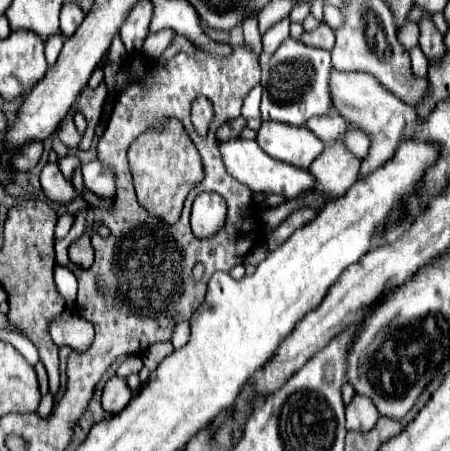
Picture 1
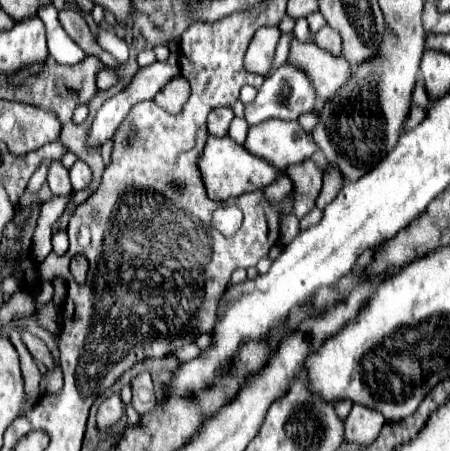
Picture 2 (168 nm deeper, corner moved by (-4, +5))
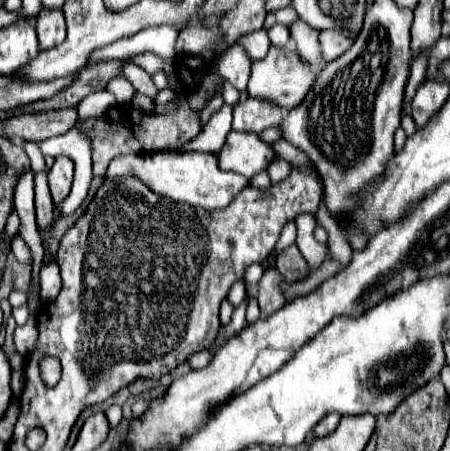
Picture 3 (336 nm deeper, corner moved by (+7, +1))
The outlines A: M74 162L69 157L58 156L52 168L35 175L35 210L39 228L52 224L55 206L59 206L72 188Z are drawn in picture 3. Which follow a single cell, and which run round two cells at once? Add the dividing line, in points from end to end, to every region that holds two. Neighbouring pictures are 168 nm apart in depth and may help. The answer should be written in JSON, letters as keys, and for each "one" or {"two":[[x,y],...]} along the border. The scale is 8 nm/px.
{"A":{"two":[[48,170],[49,195],[55,205]]}}

